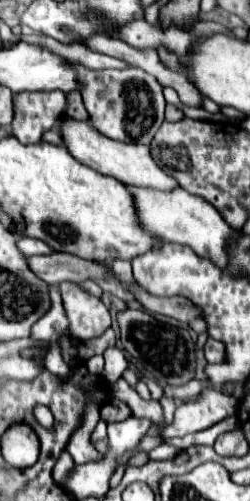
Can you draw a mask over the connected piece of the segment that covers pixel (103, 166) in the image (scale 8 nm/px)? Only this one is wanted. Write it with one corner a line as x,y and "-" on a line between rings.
69,116
59,118
59,134
63,138
65,148
69,150
69,154
79,160
81,164
97,170
99,174
105,176
113,176
119,182
125,184
133,184
133,186
143,186
143,188
157,188
157,190
173,190
177,188
177,182
167,176
151,158
149,154
149,146
145,144
137,144
137,142
115,142
103,134
99,134
89,120
81,122
81,120
73,120

